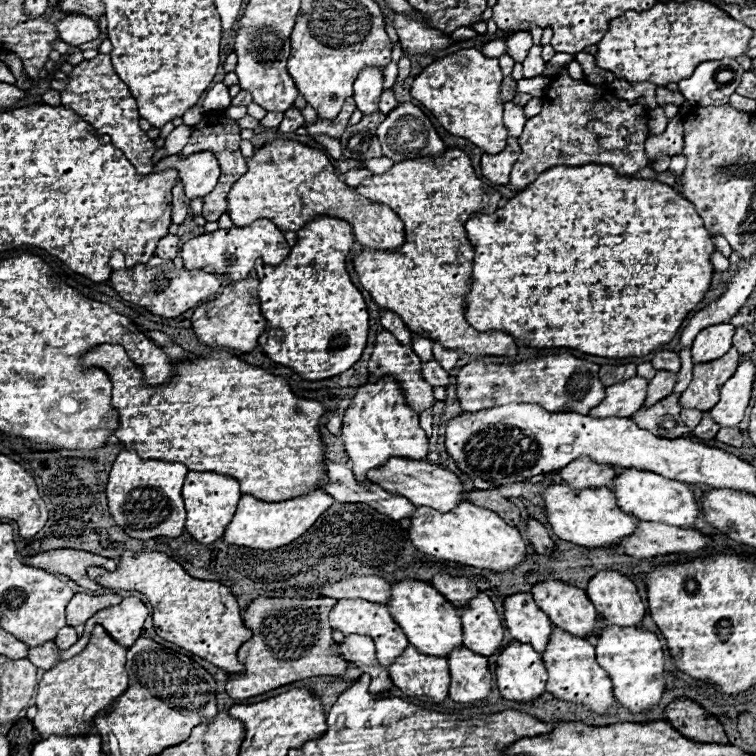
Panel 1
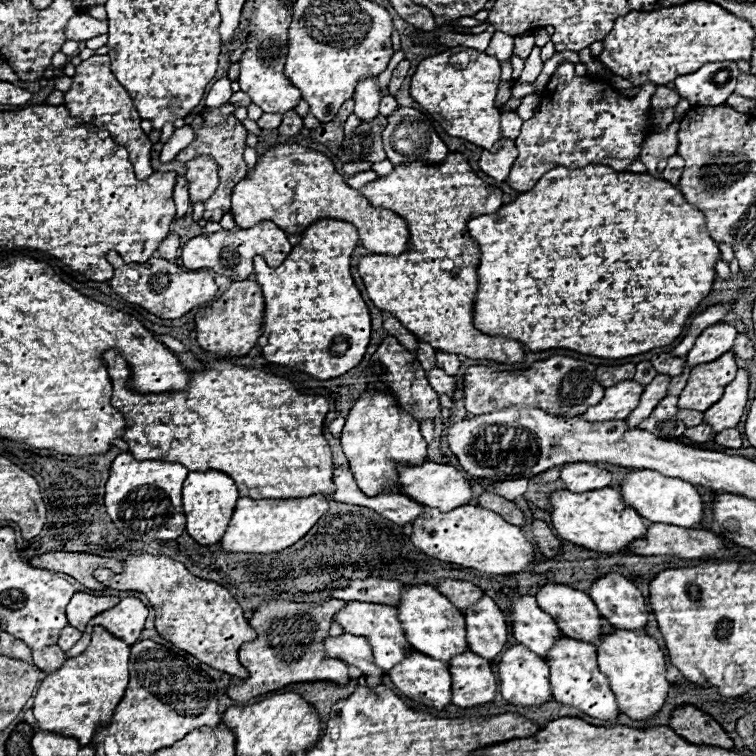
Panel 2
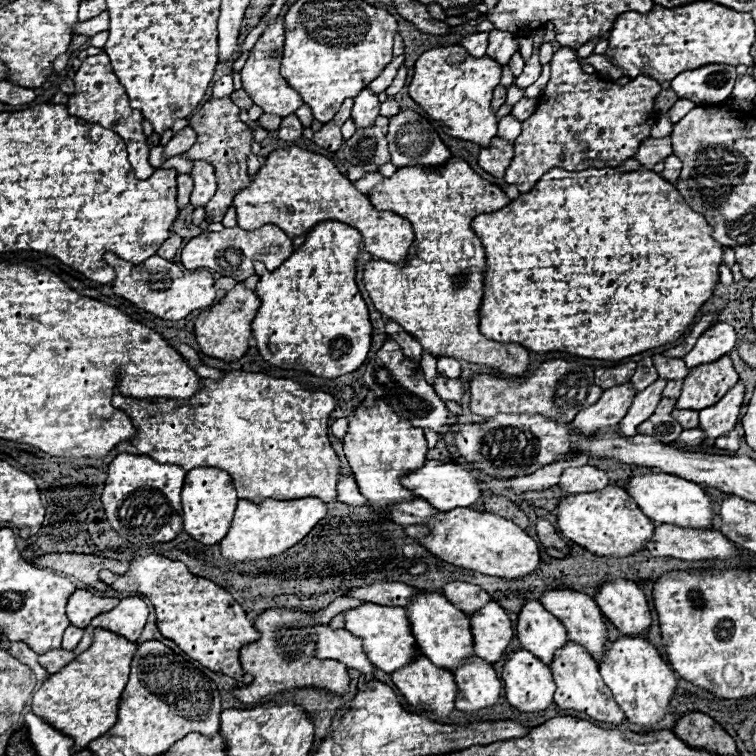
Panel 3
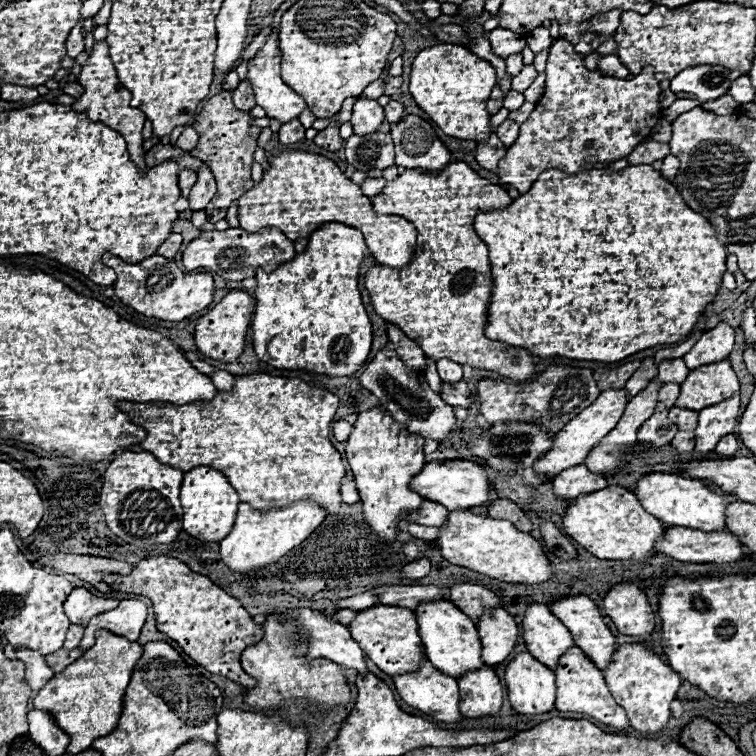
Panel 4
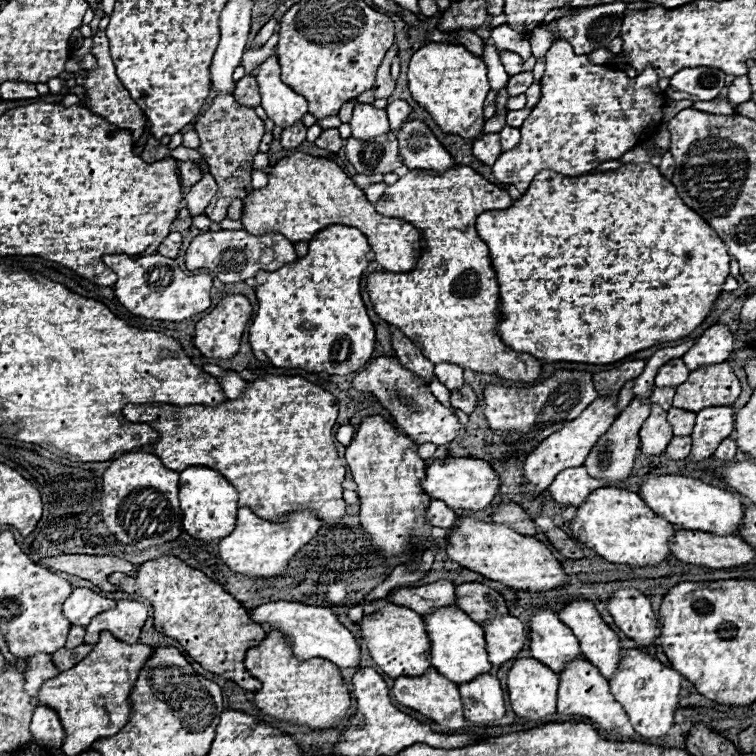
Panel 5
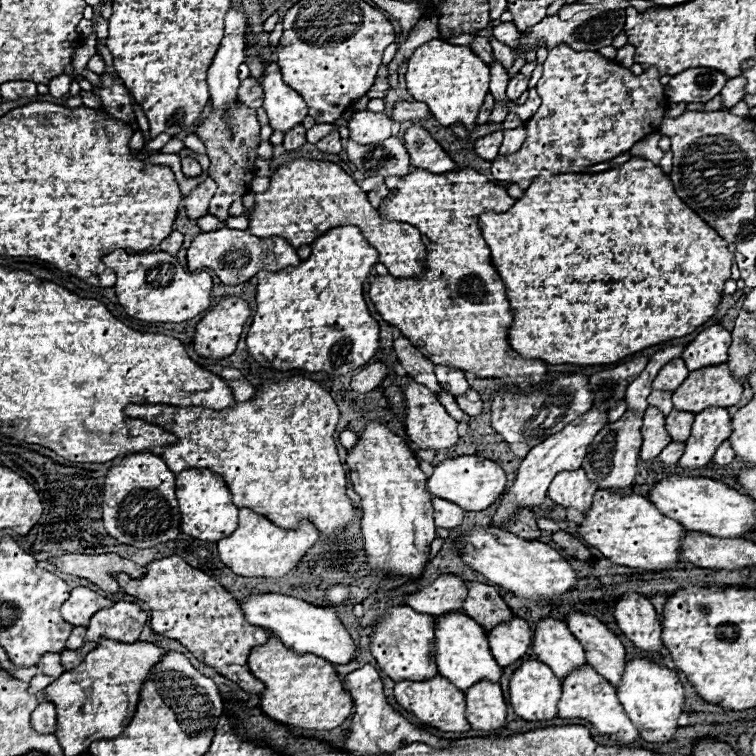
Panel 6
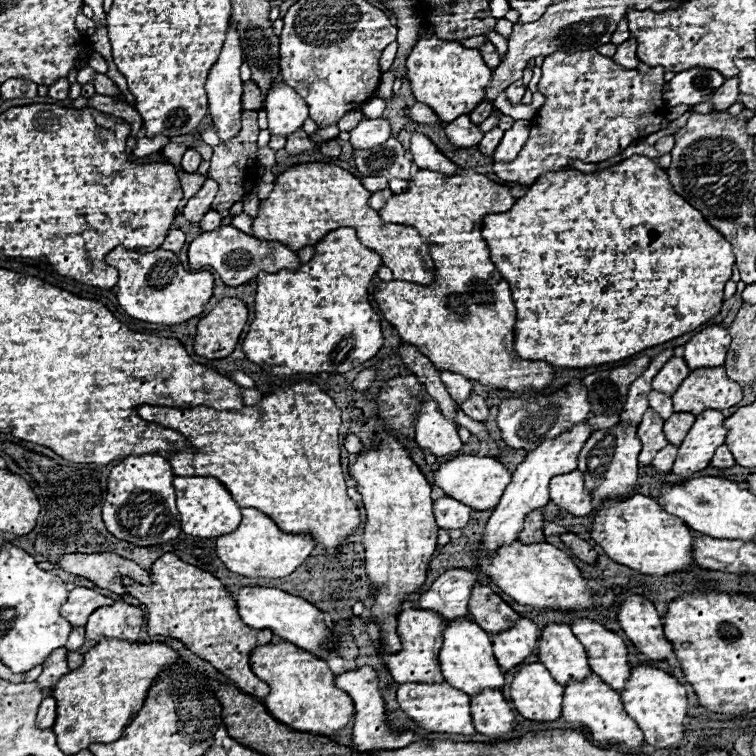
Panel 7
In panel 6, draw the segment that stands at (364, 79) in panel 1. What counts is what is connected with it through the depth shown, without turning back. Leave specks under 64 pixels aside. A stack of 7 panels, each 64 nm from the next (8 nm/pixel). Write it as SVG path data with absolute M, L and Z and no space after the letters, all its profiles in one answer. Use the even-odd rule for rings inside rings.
M356 110L348 122L350 140L358 144L372 144L386 140L392 128L392 120L384 112L370 112L370 110Z

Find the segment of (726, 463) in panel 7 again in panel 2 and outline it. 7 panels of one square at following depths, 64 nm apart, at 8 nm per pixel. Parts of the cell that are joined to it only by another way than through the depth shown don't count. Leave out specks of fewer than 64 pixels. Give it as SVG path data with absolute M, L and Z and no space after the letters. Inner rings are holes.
M728 428L728 430L722 430L714 436L714 442L720 444L720 446L726 446L726 448L740 448L742 446L742 436L738 432L738 428Z

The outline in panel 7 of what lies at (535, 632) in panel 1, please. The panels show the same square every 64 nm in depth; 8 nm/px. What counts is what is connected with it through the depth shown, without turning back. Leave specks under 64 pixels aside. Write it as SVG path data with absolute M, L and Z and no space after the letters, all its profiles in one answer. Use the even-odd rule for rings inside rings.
M550 622L542 628L538 658L562 686L570 680L584 680L590 674L586 650L576 640L568 624Z

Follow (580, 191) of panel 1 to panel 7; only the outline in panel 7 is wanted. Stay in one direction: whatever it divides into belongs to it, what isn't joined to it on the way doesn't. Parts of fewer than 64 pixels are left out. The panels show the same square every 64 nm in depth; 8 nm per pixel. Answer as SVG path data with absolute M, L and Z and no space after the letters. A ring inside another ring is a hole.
M632 156L616 166L610 166L594 174L582 174L580 170L546 172L528 188L528 192L522 198L516 200L516 204L508 212L484 216L482 234L490 246L492 262L496 264L498 272L510 284L512 290L512 300L516 304L516 326L514 326L516 352L524 360L544 360L552 366L564 366L564 368L588 368L618 362L646 348L664 344L672 338L696 330L698 326L702 326L720 312L724 300L724 284L730 280L734 264L734 252L730 242L716 228L706 224L706 220L696 208L692 208L682 196L674 192L666 170L662 170L654 160L646 156Z

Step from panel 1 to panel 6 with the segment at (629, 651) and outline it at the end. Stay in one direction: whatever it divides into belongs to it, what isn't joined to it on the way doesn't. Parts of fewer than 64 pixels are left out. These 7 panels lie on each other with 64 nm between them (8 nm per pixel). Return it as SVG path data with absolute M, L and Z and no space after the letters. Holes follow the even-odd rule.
M632 658L624 666L624 674L620 678L620 684L616 686L616 694L644 740L662 744L674 736L678 728L678 716L682 714L684 706L684 688L674 670L662 668L648 658Z

